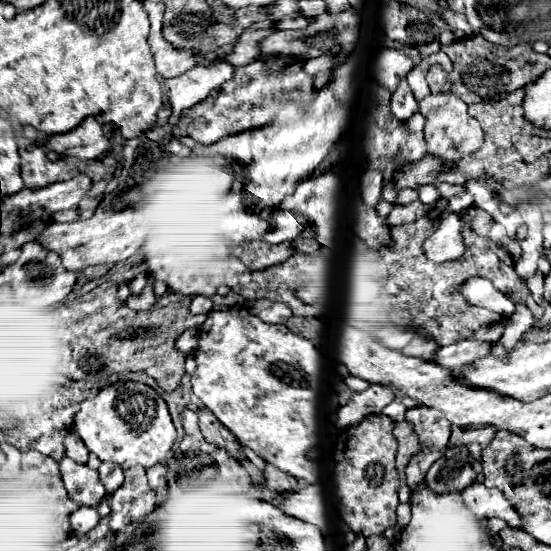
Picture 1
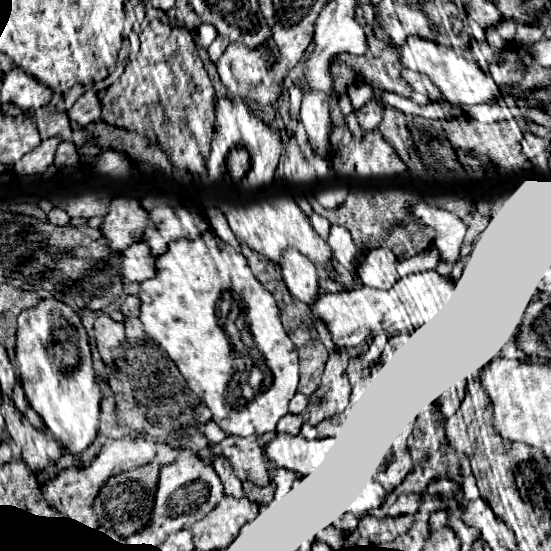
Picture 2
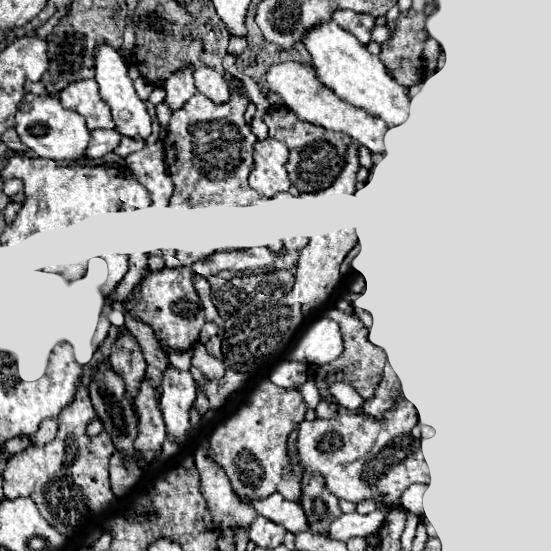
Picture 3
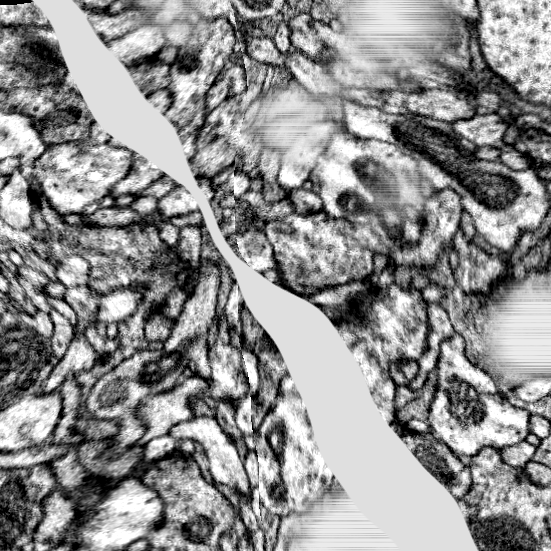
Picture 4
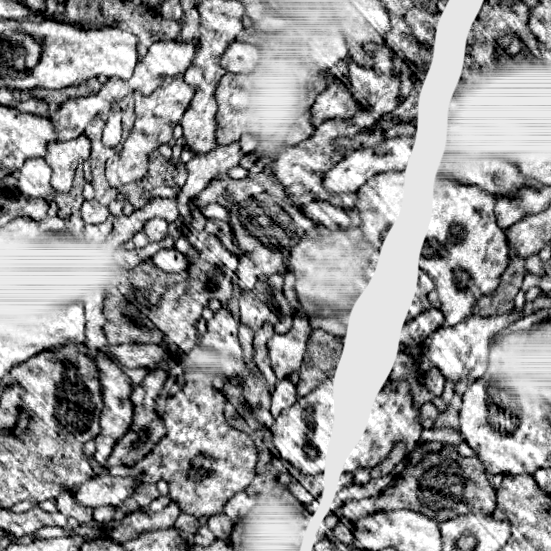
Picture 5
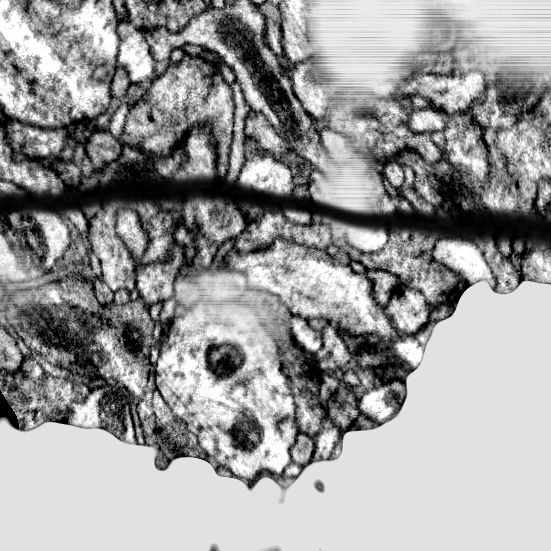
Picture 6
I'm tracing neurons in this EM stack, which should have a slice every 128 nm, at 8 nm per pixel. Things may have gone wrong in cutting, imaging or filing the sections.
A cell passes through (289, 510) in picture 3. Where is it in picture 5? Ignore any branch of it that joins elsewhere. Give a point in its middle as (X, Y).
(104, 490)

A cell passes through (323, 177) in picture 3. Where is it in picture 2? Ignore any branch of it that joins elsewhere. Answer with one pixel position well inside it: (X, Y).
(382, 67)

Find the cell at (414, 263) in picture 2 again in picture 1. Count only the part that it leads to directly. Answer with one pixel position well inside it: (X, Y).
(515, 327)

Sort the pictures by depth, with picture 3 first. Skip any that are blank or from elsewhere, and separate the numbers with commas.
3, 5, 4, 1, 6, 2

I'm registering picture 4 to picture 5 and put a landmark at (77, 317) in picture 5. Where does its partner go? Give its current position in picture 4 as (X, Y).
(48, 416)

